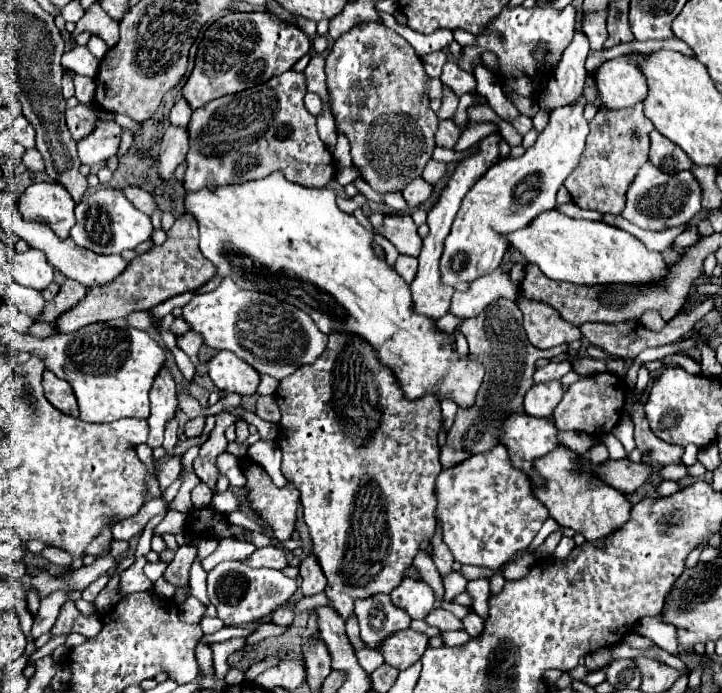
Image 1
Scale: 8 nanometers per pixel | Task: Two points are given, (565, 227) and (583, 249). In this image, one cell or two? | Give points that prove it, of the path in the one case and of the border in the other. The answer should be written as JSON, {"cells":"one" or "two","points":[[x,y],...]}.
{"cells":"one","points":[[572,239]]}

